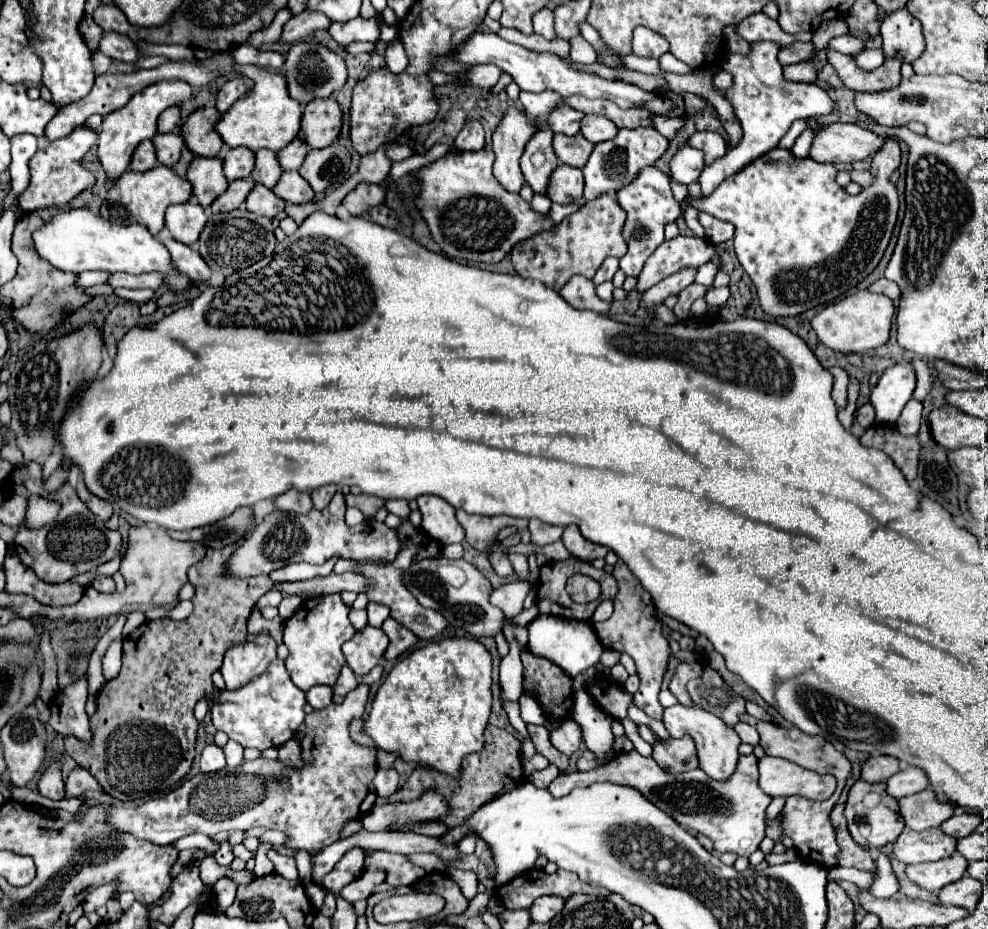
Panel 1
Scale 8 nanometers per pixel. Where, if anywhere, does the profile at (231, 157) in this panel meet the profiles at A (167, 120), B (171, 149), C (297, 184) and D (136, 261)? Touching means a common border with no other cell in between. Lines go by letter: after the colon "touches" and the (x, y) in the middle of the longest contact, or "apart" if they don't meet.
A: apart
B: apart
C: apart
D: apart

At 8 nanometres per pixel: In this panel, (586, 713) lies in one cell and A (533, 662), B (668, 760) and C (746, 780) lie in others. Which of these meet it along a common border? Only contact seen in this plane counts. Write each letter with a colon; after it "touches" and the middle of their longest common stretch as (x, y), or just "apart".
A: touches (573, 706)
B: apart
C: touches (608, 762)

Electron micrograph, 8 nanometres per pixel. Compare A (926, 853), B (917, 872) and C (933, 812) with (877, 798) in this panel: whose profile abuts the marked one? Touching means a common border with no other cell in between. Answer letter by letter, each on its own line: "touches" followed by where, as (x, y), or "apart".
A: touches (899, 834)
B: apart
C: touches (900, 814)

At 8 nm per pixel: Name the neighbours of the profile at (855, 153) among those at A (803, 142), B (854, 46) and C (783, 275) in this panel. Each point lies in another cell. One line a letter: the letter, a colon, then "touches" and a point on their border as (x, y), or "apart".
A: touches (812, 143)
B: apart
C: touches (820, 161)

